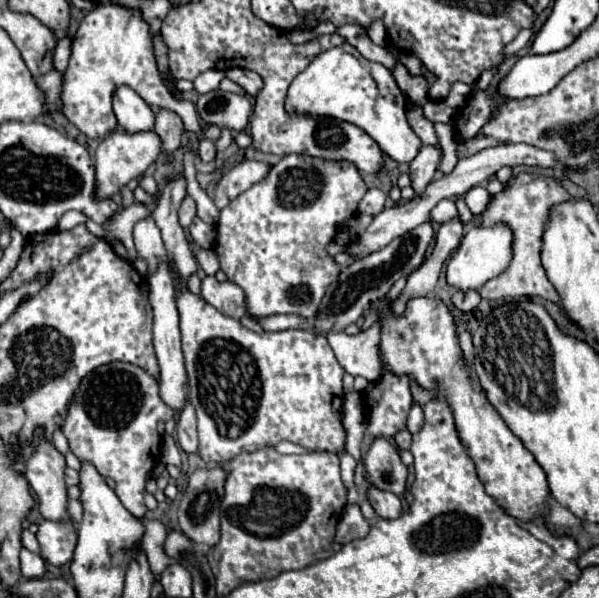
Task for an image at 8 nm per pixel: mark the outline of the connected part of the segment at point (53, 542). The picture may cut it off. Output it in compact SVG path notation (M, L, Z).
M44 520L38 528L36 538L42 546L44 560L48 564L62 566L72 558L78 534L76 534L76 526L68 520L60 520L60 522Z

